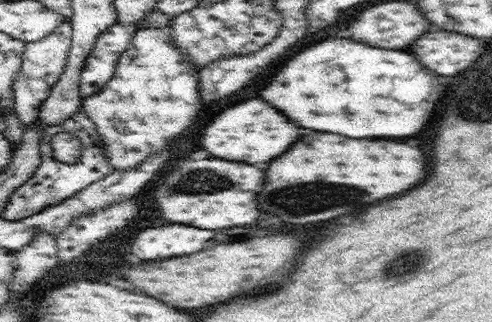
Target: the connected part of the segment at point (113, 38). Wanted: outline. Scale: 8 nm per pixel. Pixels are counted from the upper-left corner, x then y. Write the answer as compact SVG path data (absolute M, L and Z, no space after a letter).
M116 21L112 27L108 27L104 33L98 35L80 73L78 85L80 85L82 99L98 93L110 81L110 77L114 75L118 57L130 45L136 31L138 31L136 25L132 23L120 25Z

